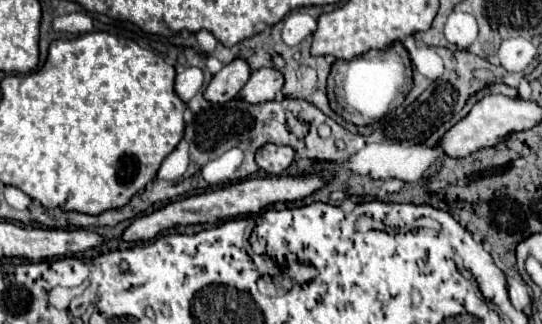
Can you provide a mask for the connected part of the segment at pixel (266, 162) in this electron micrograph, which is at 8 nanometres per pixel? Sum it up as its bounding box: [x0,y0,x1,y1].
[255,144,293,174]

